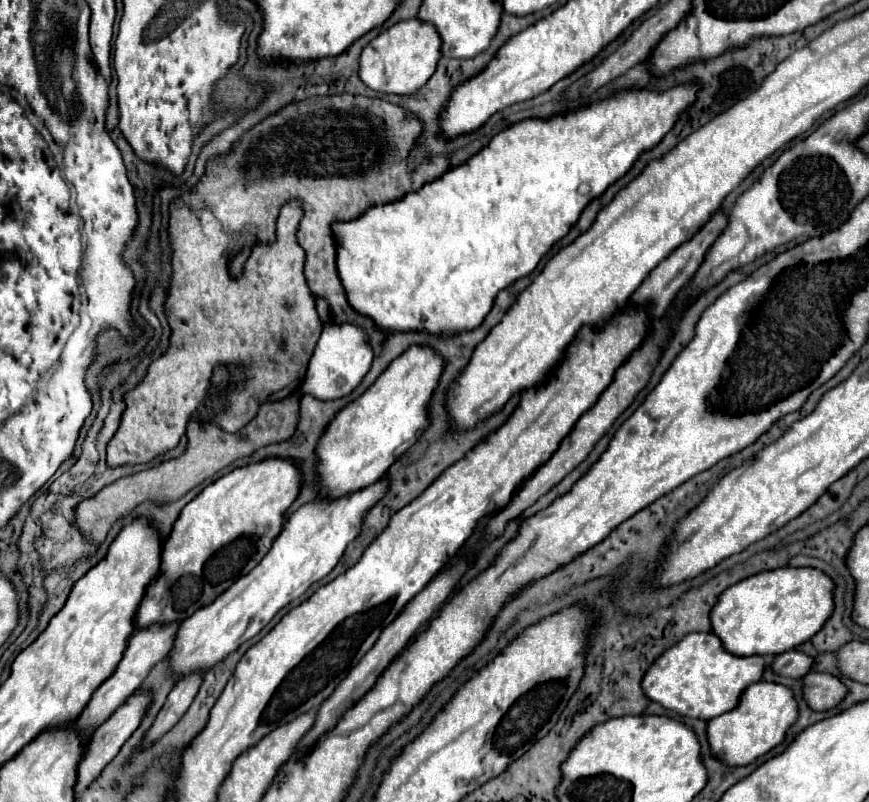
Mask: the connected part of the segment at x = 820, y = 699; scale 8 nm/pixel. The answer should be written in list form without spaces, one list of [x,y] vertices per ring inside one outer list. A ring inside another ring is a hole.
[[[810,672],[804,676],[804,700],[812,710],[832,710],[848,694],[840,678],[826,672]]]

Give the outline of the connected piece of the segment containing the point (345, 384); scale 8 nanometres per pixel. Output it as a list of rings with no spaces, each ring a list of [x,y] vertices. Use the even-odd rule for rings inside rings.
[[[326,322],[320,334],[320,340],[314,348],[314,354],[308,364],[308,372],[304,376],[300,390],[304,394],[316,396],[318,400],[336,400],[336,398],[348,396],[370,370],[372,358],[374,354],[368,344],[368,334],[364,328],[354,324]]]

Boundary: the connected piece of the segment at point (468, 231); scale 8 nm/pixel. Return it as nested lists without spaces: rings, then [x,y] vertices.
[[[692,82],[692,84],[682,84],[676,86],[668,92],[652,92],[652,90],[620,90],[614,92],[610,98],[604,100],[596,100],[590,106],[580,106],[576,110],[570,112],[562,112],[562,114],[554,114],[548,118],[530,118],[530,120],[522,120],[518,124],[512,124],[510,128],[498,132],[488,146],[484,146],[478,154],[474,154],[468,162],[450,168],[448,172],[444,172],[444,176],[440,176],[440,180],[434,180],[432,184],[424,184],[424,188],[420,188],[420,192],[408,194],[402,200],[384,204],[384,206],[372,206],[364,216],[352,220],[352,222],[342,222],[338,224],[336,236],[338,236],[338,274],[342,278],[348,302],[362,314],[370,316],[380,328],[388,330],[388,332],[408,332],[408,330],[426,330],[426,332],[434,332],[434,334],[442,334],[442,332],[460,332],[460,330],[472,330],[476,326],[482,324],[484,316],[490,312],[492,302],[496,298],[496,294],[500,290],[504,290],[506,286],[510,286],[512,282],[516,282],[518,278],[528,276],[536,264],[542,260],[542,256],[558,242],[562,240],[570,228],[578,222],[582,210],[600,194],[606,192],[606,188],[610,184],[614,184],[620,176],[624,176],[632,164],[638,160],[638,156],[646,150],[652,150],[664,136],[666,132],[676,124],[676,120],[680,118],[680,114],[694,104],[696,100],[696,92],[700,90],[700,84]]]

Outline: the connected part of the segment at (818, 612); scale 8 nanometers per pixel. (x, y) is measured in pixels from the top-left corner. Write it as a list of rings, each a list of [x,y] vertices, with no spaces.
[[[784,566],[778,570],[768,570],[756,576],[750,576],[728,590],[724,590],[718,598],[718,604],[712,610],[712,630],[720,636],[724,648],[738,656],[760,655],[776,656],[796,646],[808,642],[824,622],[834,612],[834,582],[828,574],[816,568],[792,568]]]

